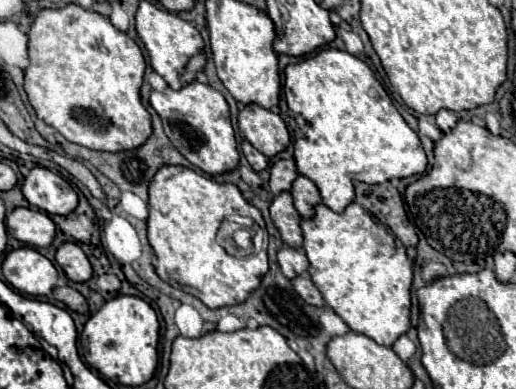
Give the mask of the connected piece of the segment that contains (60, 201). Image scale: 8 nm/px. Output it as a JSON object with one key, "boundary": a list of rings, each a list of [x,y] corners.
{"boundary":[[[34,167],[22,183],[22,193],[30,205],[50,213],[68,215],[78,205],[78,195],[58,173],[46,167]]]}

